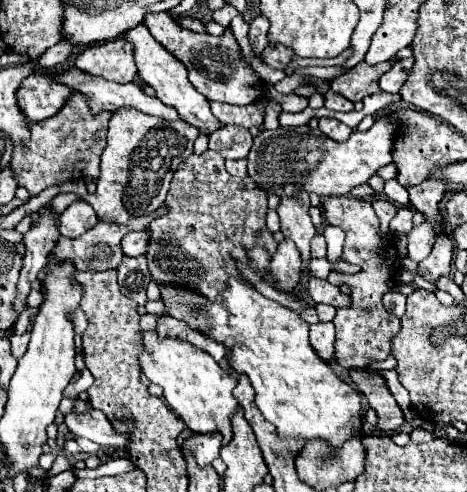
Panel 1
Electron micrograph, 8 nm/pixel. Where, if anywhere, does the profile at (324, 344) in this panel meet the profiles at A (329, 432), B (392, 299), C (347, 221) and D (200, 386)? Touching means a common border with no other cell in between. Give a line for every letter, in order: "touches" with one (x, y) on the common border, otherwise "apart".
A: touches (314, 348)
B: apart
C: touches (334, 337)
D: apart

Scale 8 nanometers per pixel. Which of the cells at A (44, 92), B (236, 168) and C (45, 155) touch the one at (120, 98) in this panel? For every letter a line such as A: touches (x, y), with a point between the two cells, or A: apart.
A: touches (63, 83)
B: apart
C: touches (88, 104)

